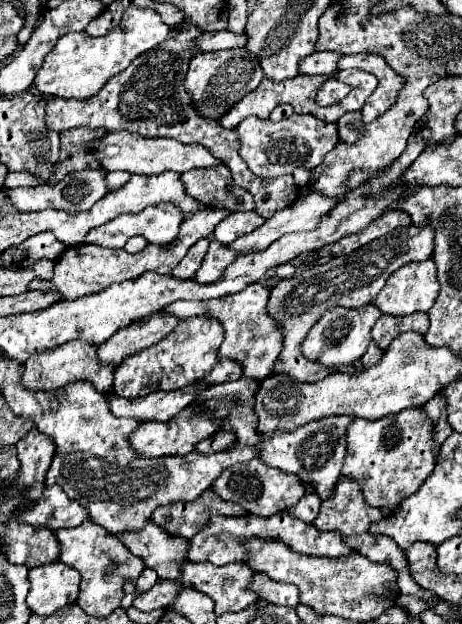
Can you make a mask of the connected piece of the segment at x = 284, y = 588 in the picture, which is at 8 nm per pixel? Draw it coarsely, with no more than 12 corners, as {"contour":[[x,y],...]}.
{"contour":[[264,573],[248,583],[266,603],[296,607],[296,585],[276,583]]}

